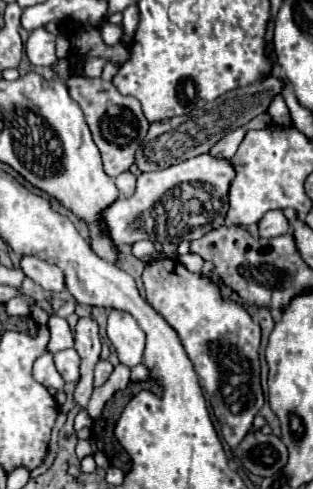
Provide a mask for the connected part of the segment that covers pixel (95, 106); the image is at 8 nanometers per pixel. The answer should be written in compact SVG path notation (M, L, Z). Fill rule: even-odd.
M76 51L68 57L68 61L72 65L72 75L64 79L64 83L68 87L68 93L84 111L84 119L86 119L86 123L90 127L92 139L94 139L96 147L102 153L106 175L116 177L118 173L126 171L134 163L134 153L142 145L150 123L142 113L140 101L136 97L132 97L132 95L122 95L114 87L112 81L104 81L100 77L90 79L90 77L84 77L84 75L76 75L74 71L76 71L76 65L80 61ZM108 105L110 105L110 113L108 113Z

